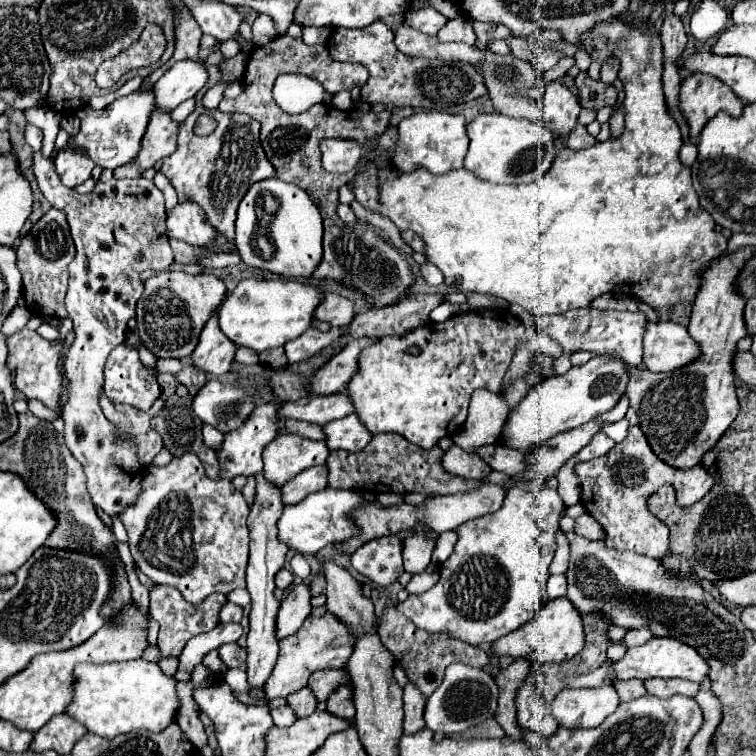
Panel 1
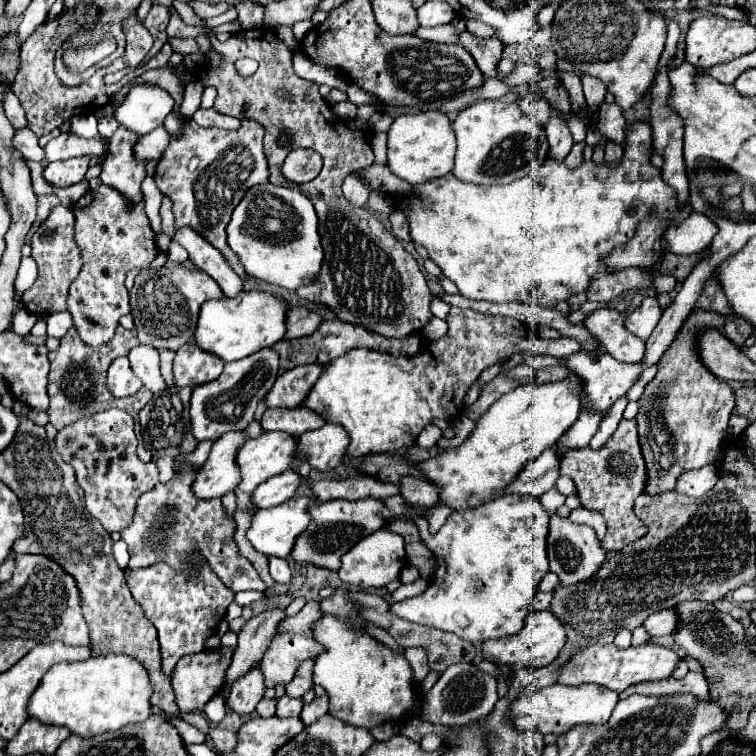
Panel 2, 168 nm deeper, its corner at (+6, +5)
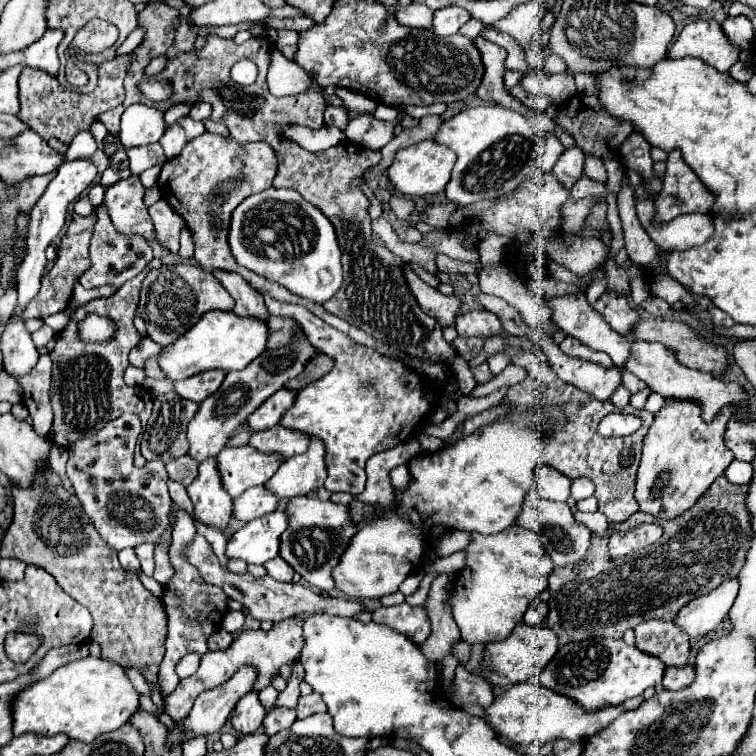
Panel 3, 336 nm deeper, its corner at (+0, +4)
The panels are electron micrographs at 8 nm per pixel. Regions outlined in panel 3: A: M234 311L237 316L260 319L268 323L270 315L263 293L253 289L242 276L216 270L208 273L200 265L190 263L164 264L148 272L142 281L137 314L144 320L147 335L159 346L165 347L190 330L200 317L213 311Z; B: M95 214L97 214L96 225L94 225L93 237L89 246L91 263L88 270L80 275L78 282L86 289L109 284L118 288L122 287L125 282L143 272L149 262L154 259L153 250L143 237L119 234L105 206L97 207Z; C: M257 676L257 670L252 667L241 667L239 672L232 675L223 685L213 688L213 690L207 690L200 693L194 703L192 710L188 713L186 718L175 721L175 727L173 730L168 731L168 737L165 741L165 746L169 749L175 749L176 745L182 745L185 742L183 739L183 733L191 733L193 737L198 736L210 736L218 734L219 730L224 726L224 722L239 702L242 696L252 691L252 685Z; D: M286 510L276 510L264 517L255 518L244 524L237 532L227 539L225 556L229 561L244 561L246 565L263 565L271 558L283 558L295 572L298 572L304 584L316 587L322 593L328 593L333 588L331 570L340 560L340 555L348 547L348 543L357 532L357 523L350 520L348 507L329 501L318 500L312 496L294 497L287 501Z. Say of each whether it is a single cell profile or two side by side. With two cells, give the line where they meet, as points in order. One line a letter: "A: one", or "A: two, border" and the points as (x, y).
A: two, border (214, 273), (214, 277), (234, 300), (233, 310)
B: one
C: one
D: two, border (285, 510), (287, 525), (279, 535), (279, 556)

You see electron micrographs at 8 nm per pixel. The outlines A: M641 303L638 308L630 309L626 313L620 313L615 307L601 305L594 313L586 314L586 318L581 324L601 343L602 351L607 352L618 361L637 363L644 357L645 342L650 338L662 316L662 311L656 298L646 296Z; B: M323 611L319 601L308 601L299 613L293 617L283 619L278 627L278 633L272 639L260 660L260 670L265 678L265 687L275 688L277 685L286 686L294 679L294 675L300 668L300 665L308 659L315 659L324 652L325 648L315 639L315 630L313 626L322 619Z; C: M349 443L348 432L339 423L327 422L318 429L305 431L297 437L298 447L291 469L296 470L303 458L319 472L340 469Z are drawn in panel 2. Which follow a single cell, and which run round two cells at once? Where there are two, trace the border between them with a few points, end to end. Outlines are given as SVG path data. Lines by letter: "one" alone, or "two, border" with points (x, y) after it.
A: two, border (627, 312), (624, 319), (625, 327), (644, 342)
B: one
C: one

